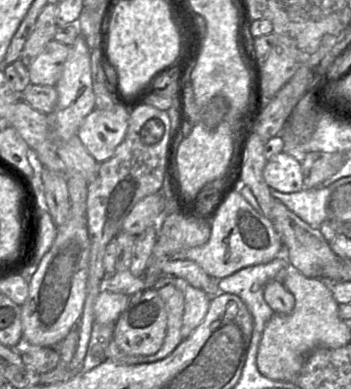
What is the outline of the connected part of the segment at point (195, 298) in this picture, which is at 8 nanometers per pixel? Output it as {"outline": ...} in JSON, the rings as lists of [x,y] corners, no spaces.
{"outline":[[[160,277],[150,290],[158,290],[172,284],[182,291],[184,295],[184,313],[181,327],[183,338],[187,338],[205,318],[211,297],[202,289],[196,288],[186,280],[176,277]]]}

